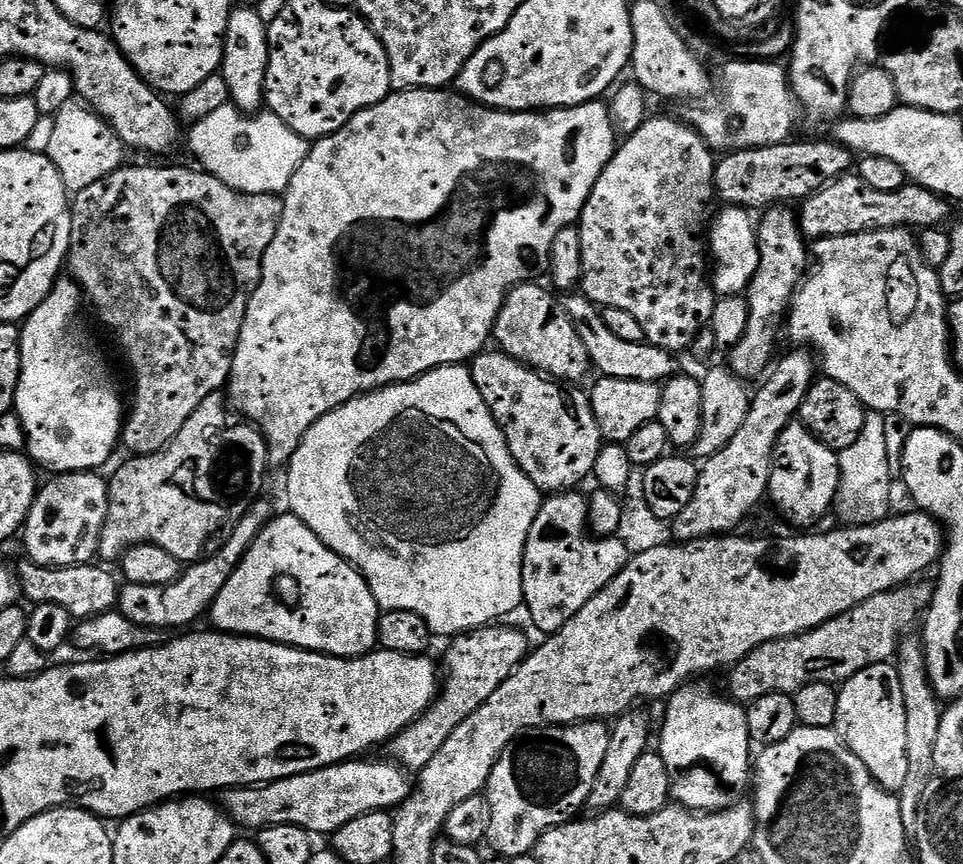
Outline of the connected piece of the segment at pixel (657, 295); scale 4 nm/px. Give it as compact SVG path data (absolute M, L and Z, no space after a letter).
M656 116L645 120L644 125L639 128L630 137L627 137L617 147L612 161L606 166L606 170L602 170L602 174L598 178L598 182L594 186L594 190L590 194L590 198L586 202L586 206L582 210L578 221L578 227L582 234L582 292L589 298L597 298L596 296L620 296L618 307L626 310L626 314L630 314L638 322L638 326L642 326L642 330L646 334L647 343L658 346L662 350L673 354L681 354L700 336L700 331L707 329L712 322L714 314L714 306L718 299L716 289L712 287L710 279L710 249L706 239L706 233L710 228L710 212L708 216L708 207L711 206L712 200L716 196L716 162L717 157L714 155L713 149L708 147L699 132L692 127L691 123L680 120L671 120L668 116Z

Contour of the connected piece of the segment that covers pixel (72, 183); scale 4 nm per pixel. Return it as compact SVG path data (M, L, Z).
M74 98L66 102L66 106L58 110L51 124L52 133L48 136L46 154L54 162L58 174L62 174L62 182L67 186L69 193L75 194L86 190L86 186L94 186L94 182L117 172L125 163L124 141L100 115L79 99Z

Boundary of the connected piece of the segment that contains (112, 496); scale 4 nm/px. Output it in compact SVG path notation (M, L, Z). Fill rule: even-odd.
M223 395L206 398L206 402L202 402L202 406L198 406L190 418L186 418L186 426L178 430L168 447L149 456L128 458L110 476L108 509L100 535L99 559L104 562L119 561L128 549L139 544L162 546L162 550L174 554L174 558L181 562L195 562L216 555L231 541L232 531L261 495L260 487L264 484L268 468L270 461L264 433L255 424L233 415Z

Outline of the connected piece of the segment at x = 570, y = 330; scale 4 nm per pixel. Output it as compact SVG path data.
M529 282L527 284L517 284L511 292L504 298L504 305L496 319L494 329L494 340L499 351L513 356L528 368L533 368L535 372L548 377L549 380L557 382L580 382L587 372L590 372L590 361L586 354L586 346L582 346L582 338L578 338L578 330L574 330L574 322L566 314L563 303L559 299L555 300L546 289L543 283Z

